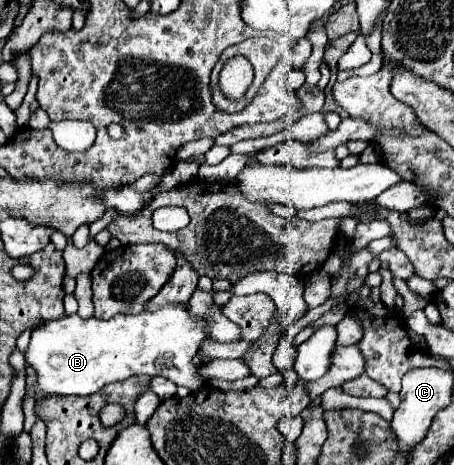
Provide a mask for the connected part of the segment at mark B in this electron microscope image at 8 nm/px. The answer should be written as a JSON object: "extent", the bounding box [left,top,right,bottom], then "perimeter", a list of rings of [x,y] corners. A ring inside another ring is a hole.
{"extent":[25,305,207,403],"perimeter":[[[165,305],[155,313],[145,309],[139,315],[115,315],[109,321],[101,321],[95,317],[81,319],[75,313],[75,315],[65,315],[61,319],[51,321],[47,323],[47,327],[45,325],[37,327],[31,333],[31,343],[25,351],[25,361],[37,373],[35,403],[41,403],[45,397],[51,397],[51,395],[59,395],[59,397],[93,395],[107,383],[125,381],[133,375],[149,375],[149,377],[161,375],[173,381],[175,385],[187,387],[189,391],[197,391],[201,385],[207,383],[203,381],[203,377],[199,377],[199,369],[195,369],[195,363],[193,363],[197,347],[205,339],[205,327],[207,327],[205,321],[193,319],[189,313],[189,307],[181,307],[181,305]]]}

